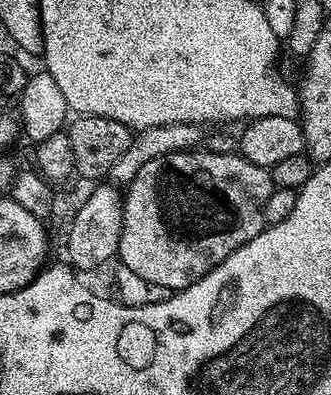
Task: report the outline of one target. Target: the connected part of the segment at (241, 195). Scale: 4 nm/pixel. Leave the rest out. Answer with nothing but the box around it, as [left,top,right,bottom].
[117,149,276,292]

